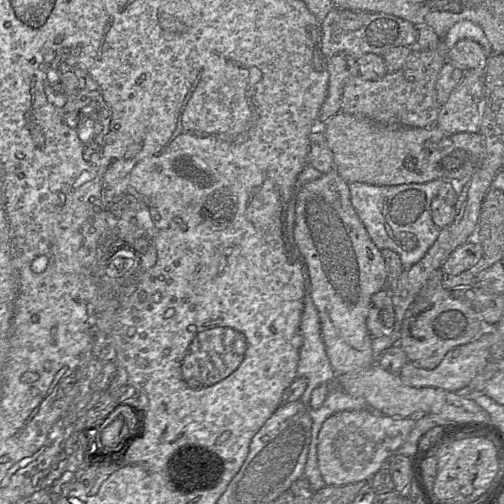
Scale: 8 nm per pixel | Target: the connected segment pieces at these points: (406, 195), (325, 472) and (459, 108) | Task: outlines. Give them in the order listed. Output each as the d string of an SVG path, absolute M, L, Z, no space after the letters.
M437 179L422 184L410 183L396 186L348 184L351 203L371 240L380 251L389 249L396 252L404 270L418 263L440 234L441 229L432 220L431 203L443 183L443 180Z
M374 410L342 411L327 418L318 435L317 461L327 486L344 486L372 478L403 445L416 417L382 415Z
M469 70L440 108L435 125L448 133L478 133L484 107L484 71Z

